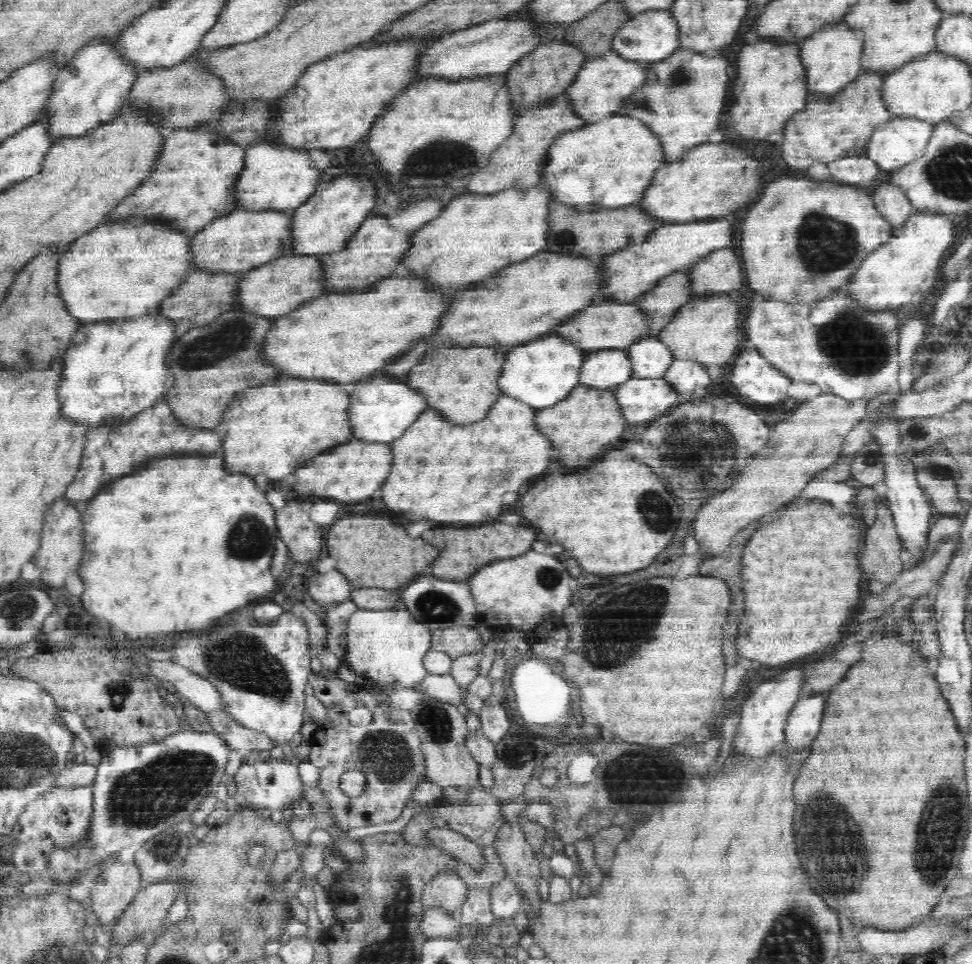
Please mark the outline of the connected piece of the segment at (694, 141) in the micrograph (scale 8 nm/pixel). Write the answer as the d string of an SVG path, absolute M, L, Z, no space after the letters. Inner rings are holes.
M676 49L673 54L670 54L667 58L664 58L660 61L648 61L642 63L644 67L644 80L642 80L642 84L638 86L637 90L626 100L622 100L622 104L618 106L618 110L614 112L614 114L618 116L626 116L628 118L634 118L634 120L640 120L642 124L646 124L646 127L650 129L652 135L658 139L658 143L660 143L660 147L662 147L662 158L666 160L666 162L679 162L679 160L685 155L686 151L689 151L690 148L694 148L702 143L708 143L708 136L714 132L714 130L718 130L718 126L720 126L720 118L724 115L724 102L726 102L726 96L728 96L730 78L728 77L728 62L724 58L724 56L710 56L710 54L696 54L696 52L690 52L690 50L686 49Z

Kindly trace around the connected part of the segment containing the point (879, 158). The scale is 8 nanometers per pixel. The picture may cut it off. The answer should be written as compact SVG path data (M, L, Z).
M894 116L874 130L864 153L881 172L900 169L922 156L933 127L927 120Z

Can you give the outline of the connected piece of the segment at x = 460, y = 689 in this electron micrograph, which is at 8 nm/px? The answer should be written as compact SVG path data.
M430 672L422 681L421 689L427 692L429 697L454 705L462 704L469 691L466 686L460 686L451 673L432 674Z

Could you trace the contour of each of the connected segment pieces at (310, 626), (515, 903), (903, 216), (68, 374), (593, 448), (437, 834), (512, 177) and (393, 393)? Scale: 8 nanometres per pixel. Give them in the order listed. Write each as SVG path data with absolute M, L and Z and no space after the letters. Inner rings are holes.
M296 602L296 605L291 607L290 611L294 616L299 617L303 622L308 632L308 642L311 648L311 670L316 668L324 668L324 656L322 650L326 648L328 628L321 621L320 617L303 602Z
M507 876L490 889L491 911L498 922L511 921L521 910L522 896L516 882Z
M898 187L878 190L876 194L872 194L872 202L894 233L910 218L910 215L916 212Z
M160 315L86 323L78 327L64 353L58 376L58 403L62 419L88 429L117 427L129 423L137 414L154 406L172 388L174 377L164 364L164 356L174 343L174 325Z
M580 384L552 408L544 408L536 412L534 422L538 432L550 440L550 444L558 454L560 464L564 466L570 466L574 462L580 464L582 460L594 460L600 454L600 450L608 442L618 438L622 428L626 428L626 422L620 416L611 389L595 389Z
M434 829L429 832L429 837L435 842L435 846L458 862L470 865L472 870L480 872L486 868L490 859L486 859L482 845L466 838L462 834L448 829Z
M558 96L552 106L538 107L524 111L516 118L512 124L512 134L502 140L502 144L490 152L486 167L472 172L466 176L464 188L470 195L491 195L492 193L502 192L508 189L525 191L534 189L540 183L540 172L545 164L544 154L548 144L554 140L556 134L580 128L582 120L576 118L570 112L570 106L566 104L564 96Z
M382 377L359 381L349 394L346 408L351 439L364 444L389 444L406 432L406 428L420 416L422 410L426 410L424 397L406 386L406 383Z

